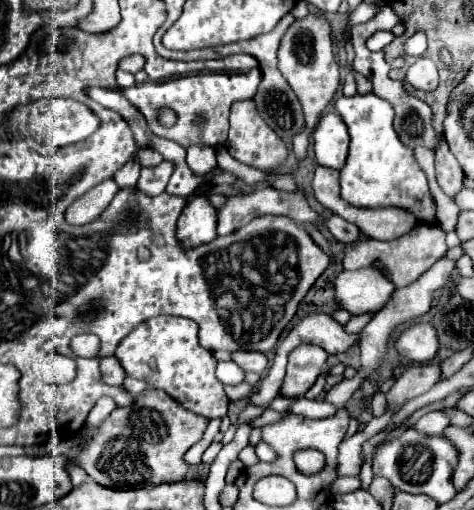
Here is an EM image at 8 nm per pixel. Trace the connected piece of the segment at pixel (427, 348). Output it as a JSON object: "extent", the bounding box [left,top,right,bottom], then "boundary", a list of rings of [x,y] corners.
{"extent":[396,322,440,364],"boundary":[[[420,322],[398,338],[396,348],[398,348],[400,356],[404,356],[416,364],[428,364],[436,358],[440,344],[438,344],[436,330],[432,328],[432,324]]]}

